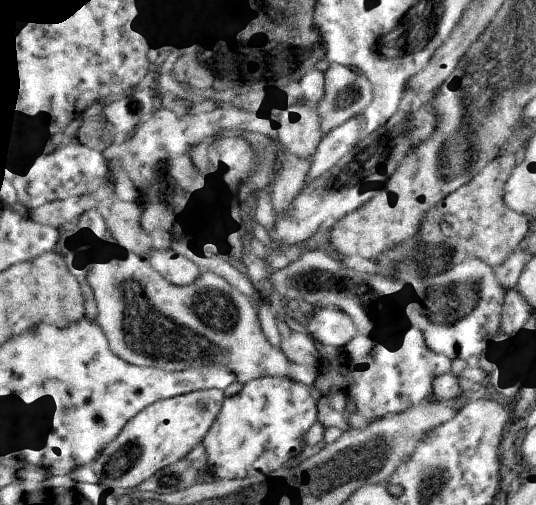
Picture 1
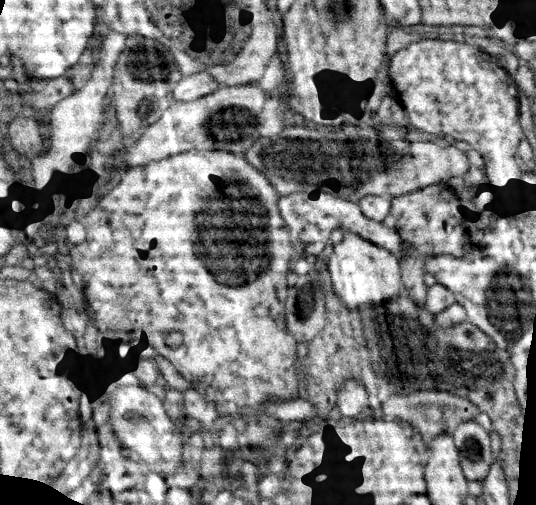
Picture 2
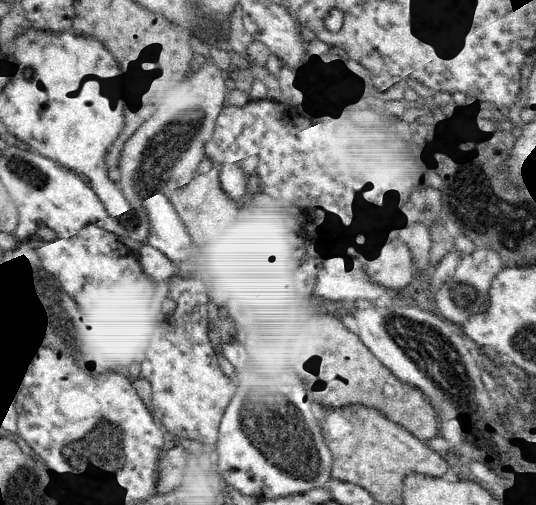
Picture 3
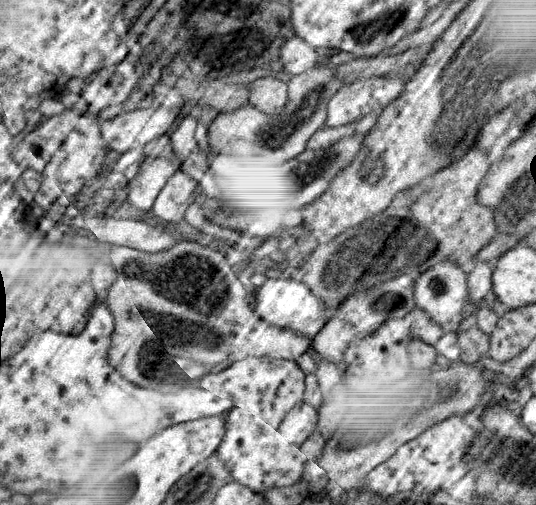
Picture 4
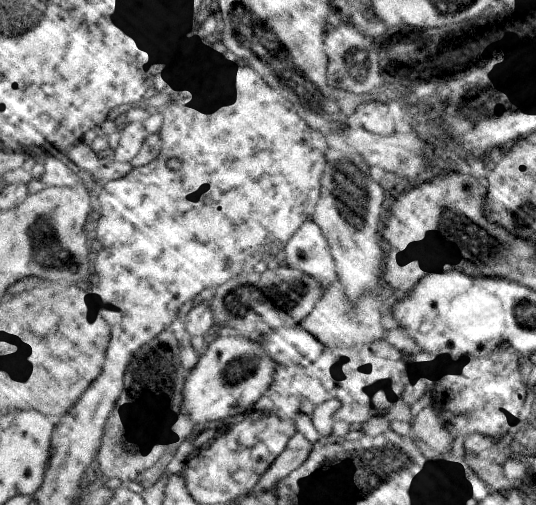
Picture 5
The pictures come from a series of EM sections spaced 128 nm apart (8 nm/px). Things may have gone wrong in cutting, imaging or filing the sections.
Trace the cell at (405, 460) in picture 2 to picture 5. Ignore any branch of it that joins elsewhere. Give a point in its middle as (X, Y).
(40, 351)

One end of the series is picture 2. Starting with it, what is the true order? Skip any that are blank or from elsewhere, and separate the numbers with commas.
2, 5, 3, 1, 4

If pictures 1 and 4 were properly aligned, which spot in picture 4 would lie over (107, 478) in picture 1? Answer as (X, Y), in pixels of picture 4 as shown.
(122, 494)

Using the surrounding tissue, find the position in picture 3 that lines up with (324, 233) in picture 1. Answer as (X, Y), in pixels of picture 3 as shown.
(315, 295)

